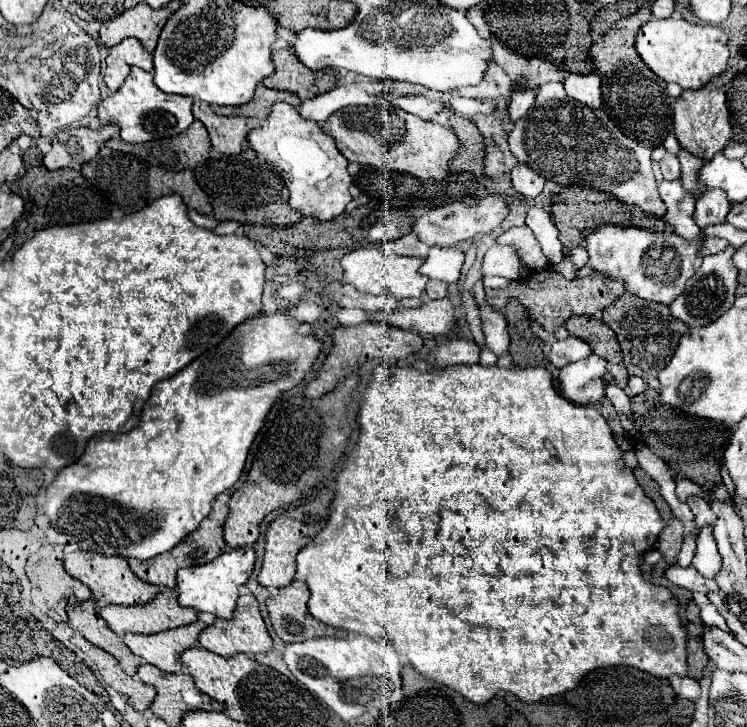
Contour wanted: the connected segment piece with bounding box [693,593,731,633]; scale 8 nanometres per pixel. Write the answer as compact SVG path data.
M693 593L693 599L695 599L695 603L699 605L699 609L701 609L701 619L703 619L703 623L705 623L707 627L719 627L719 629L731 633L731 629L727 627L725 619L719 615L719 611L717 611L715 605L707 599L707 595L703 595L703 593Z

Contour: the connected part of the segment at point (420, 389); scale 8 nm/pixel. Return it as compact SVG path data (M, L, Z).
M384 365L374 369L369 387L361 397L361 435L355 451L337 477L331 517L315 541L297 555L297 573L311 591L309 613L331 627L391 643L399 657L421 675L447 685L477 705L485 705L497 691L507 691L523 703L541 703L543 699L573 691L587 673L603 667L627 665L659 679L685 675L687 629L677 613L679 603L667 587L645 581L639 567L641 555L657 543L663 521L655 503L643 493L633 471L625 467L623 451L615 443L613 431L603 415L593 407L575 405L561 397L553 389L551 373L541 367L501 369L453 365L437 373L395 367L389 379L385 379L383 370Z

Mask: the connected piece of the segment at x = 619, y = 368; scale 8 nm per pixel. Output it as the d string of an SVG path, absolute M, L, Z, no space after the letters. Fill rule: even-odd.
M573 315L567 319L565 329L569 331L569 335L575 335L575 337L587 341L591 345L593 353L597 353L599 357L603 357L607 361L607 373L605 373L607 385L613 383L613 385L625 387L627 369L623 365L623 353L621 353L617 337L609 329L609 325L605 325L603 321L593 319L593 317Z

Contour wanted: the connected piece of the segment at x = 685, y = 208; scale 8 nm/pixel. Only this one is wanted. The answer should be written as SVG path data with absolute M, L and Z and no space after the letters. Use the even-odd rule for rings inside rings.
M661 181L659 193L667 207L665 223L669 223L685 241L693 241L693 237L699 237L701 229L693 221L695 199L683 189L681 181Z

